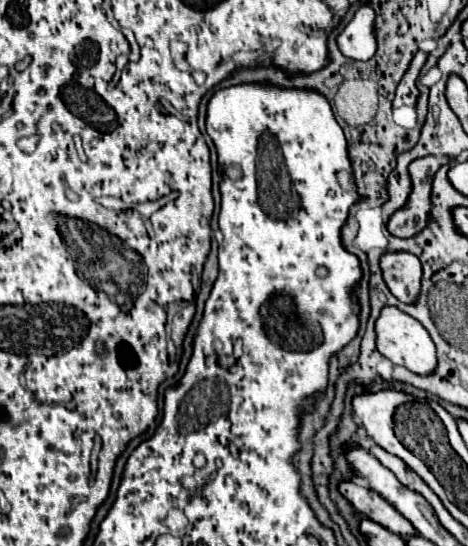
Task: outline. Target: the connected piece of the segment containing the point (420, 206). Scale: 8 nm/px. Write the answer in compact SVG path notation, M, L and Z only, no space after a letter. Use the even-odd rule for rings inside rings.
M424 156L418 158L410 164L410 176L412 176L412 194L408 204L398 210L390 222L388 230L390 234L398 238L412 238L426 224L430 224L430 188L432 188L432 178L438 168L444 164L450 164L452 160L448 156ZM430 172L430 176L428 176Z

